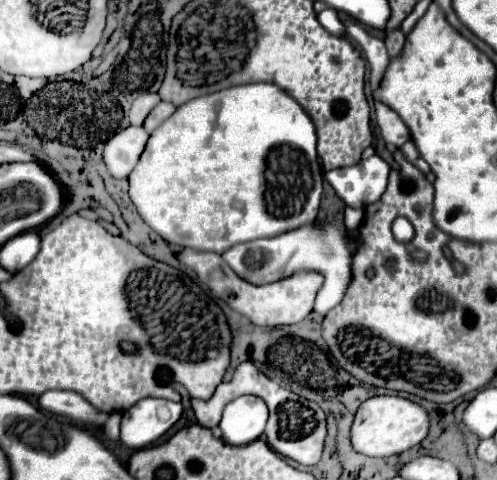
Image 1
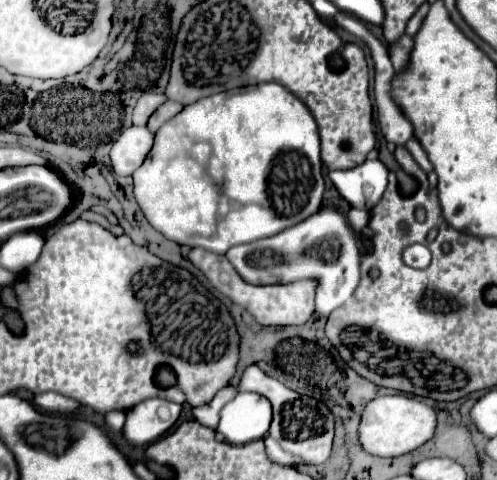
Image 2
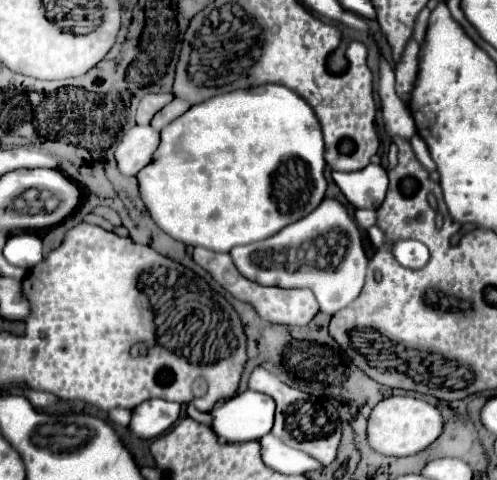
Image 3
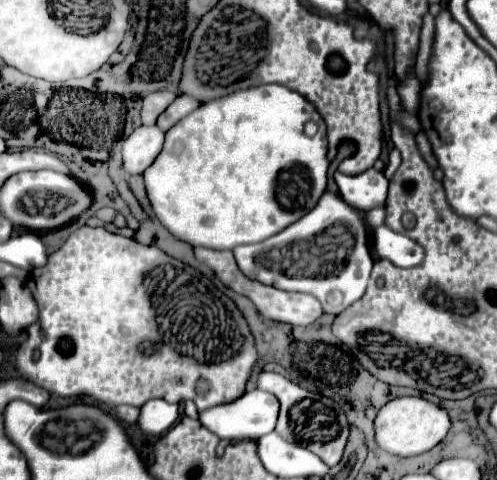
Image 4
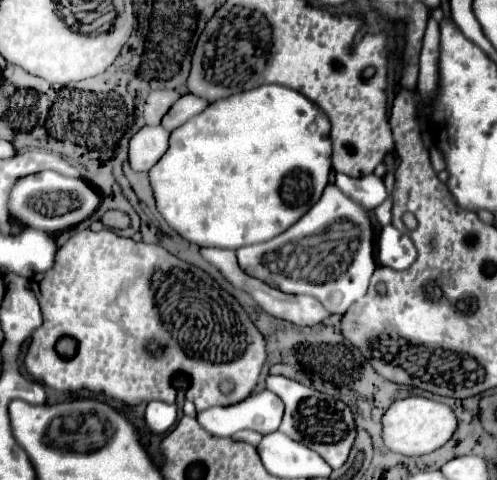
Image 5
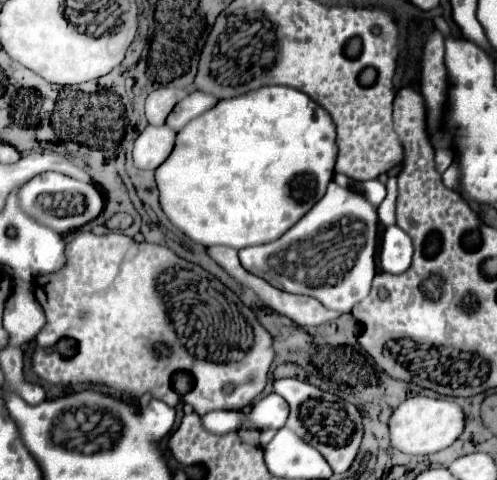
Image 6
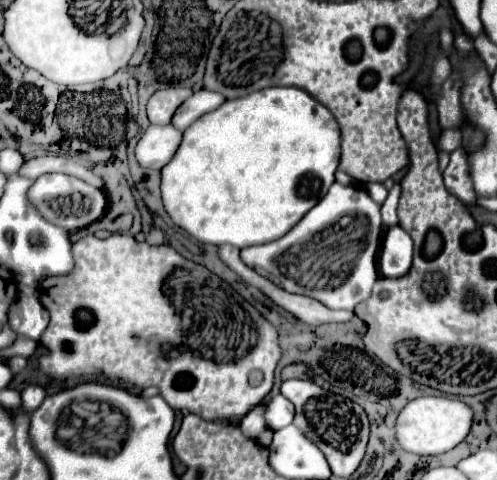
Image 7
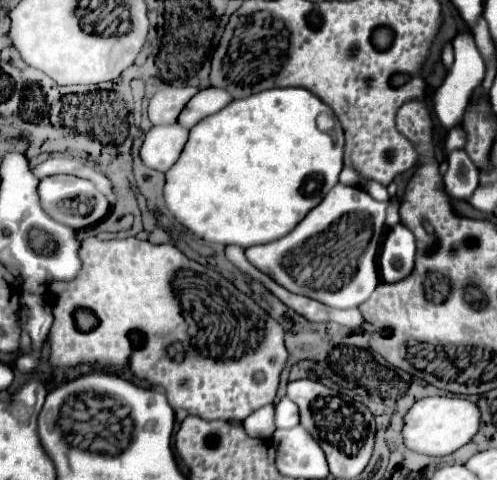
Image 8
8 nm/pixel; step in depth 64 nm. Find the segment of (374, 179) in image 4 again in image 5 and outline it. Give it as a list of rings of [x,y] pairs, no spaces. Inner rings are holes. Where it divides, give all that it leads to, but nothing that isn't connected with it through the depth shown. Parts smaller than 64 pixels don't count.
[[[336,174],[336,186],[352,200],[366,206],[368,210],[374,210],[376,206],[380,206],[388,196],[382,178],[374,174],[368,174],[362,178],[350,178],[346,174]]]

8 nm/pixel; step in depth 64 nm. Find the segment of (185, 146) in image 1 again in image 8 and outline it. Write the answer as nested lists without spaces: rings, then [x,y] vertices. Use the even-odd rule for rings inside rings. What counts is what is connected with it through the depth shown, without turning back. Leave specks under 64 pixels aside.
[[[272,88],[230,102],[224,110],[200,120],[186,142],[180,160],[166,172],[164,198],[168,210],[208,242],[236,244],[250,248],[278,240],[318,206],[330,188],[338,182],[344,166],[344,132],[332,108],[306,88]],[[328,114],[334,120],[334,132],[318,128],[318,116]]]

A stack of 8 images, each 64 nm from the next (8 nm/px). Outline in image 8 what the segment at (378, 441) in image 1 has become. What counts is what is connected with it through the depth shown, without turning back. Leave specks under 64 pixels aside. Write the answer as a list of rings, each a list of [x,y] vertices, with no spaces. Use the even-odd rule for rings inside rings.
[[[434,396],[418,400],[404,418],[404,442],[410,450],[428,456],[448,456],[468,444],[480,428],[480,408],[478,404],[456,398],[456,396]]]

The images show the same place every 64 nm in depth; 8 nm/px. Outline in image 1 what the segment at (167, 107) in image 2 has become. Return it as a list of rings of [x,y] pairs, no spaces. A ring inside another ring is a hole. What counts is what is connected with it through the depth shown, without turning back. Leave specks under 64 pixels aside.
[[[160,102],[160,104],[148,114],[148,118],[146,118],[146,122],[144,122],[146,132],[154,132],[168,116],[172,116],[172,112],[176,112],[176,106],[174,106],[174,104],[170,104],[170,102]]]

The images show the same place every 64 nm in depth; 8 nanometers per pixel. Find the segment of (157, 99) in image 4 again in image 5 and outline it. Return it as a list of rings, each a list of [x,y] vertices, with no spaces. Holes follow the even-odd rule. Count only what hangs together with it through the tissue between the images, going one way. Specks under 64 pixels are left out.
[[[154,90],[150,92],[146,106],[144,106],[144,120],[148,126],[160,124],[164,114],[170,110],[170,106],[180,98],[182,94],[176,90]]]

